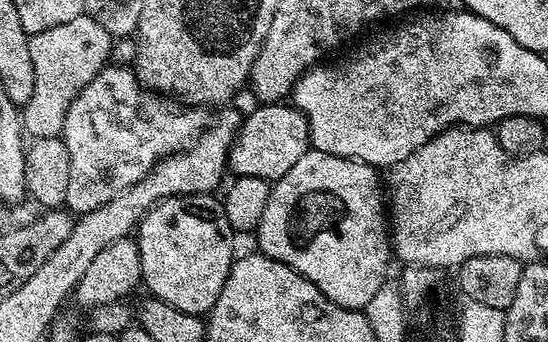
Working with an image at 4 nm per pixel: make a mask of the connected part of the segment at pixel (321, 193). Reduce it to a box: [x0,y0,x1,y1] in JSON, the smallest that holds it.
[254,150,390,310]

